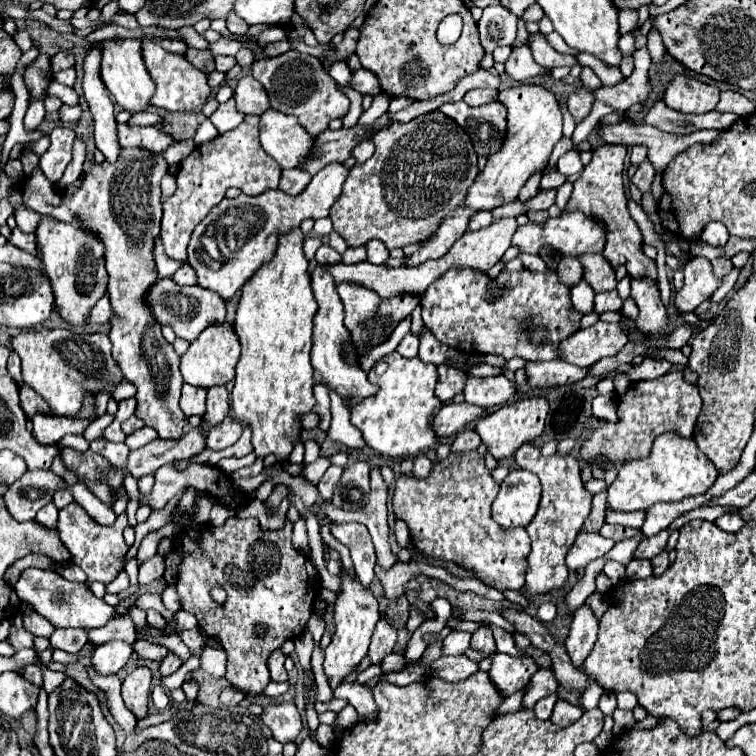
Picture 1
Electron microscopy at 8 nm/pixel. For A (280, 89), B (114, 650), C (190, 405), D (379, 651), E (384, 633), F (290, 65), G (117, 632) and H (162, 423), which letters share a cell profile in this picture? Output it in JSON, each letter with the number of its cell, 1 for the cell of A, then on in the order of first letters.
{"A":1,"B":2,"C":3,"D":4,"E":4,"F":1,"G":5,"H":6}

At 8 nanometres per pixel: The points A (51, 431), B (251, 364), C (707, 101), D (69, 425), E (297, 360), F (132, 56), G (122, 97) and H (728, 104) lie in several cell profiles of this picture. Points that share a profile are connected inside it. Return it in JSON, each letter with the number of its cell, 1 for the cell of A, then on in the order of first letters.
{"A":1,"B":2,"C":3,"D":1,"E":2,"F":4,"G":4,"H":5}

